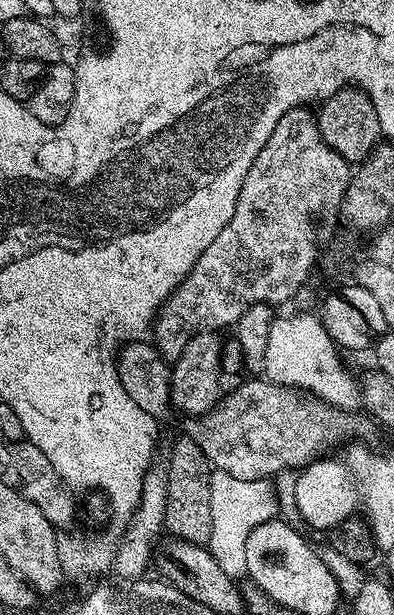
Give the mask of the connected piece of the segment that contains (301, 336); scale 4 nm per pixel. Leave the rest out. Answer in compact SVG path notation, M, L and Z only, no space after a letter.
M314 314L311 315L283 315L275 317L269 329L269 341L265 350L265 365L262 374L273 383L281 386L295 388L297 391L306 392L315 396L339 410L358 412L363 407L363 390L358 378L354 379L349 372L343 368L339 360L340 348L327 336L327 330L323 322Z

